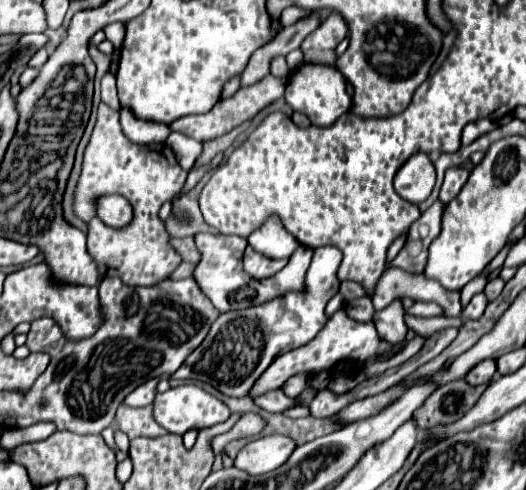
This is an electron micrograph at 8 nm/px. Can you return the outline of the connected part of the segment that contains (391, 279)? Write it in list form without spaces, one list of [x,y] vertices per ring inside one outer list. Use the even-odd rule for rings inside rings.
[[[387,268],[379,278],[373,296],[373,306],[375,310],[383,310],[399,296],[409,296],[413,300],[423,302],[435,302],[443,308],[445,316],[461,316],[459,292],[449,292],[439,284],[435,284],[435,280],[425,280],[425,276],[421,274],[413,274],[401,268]]]

